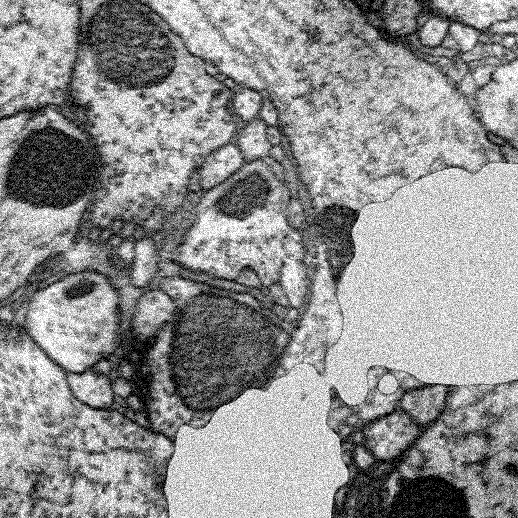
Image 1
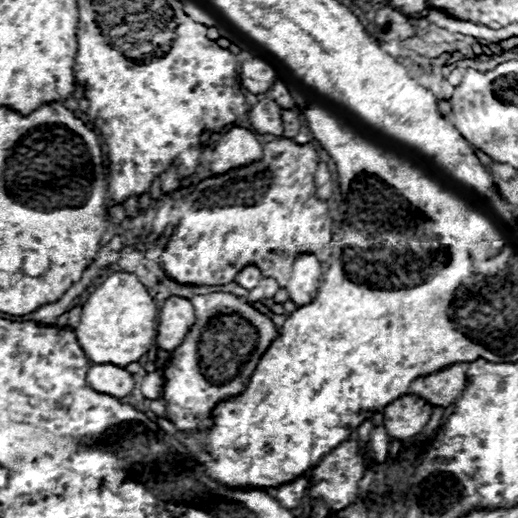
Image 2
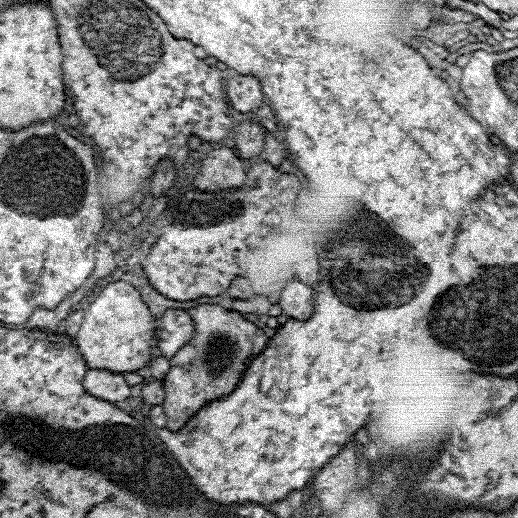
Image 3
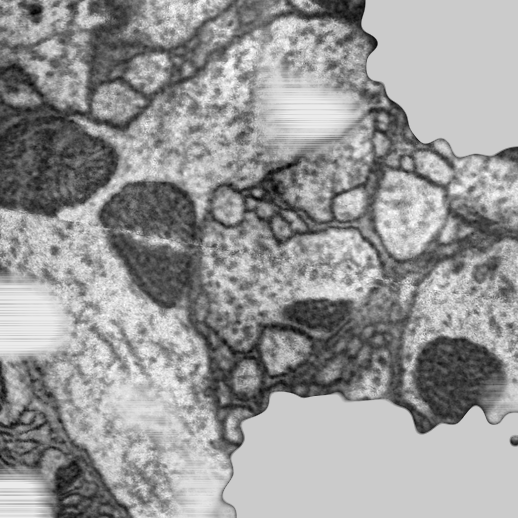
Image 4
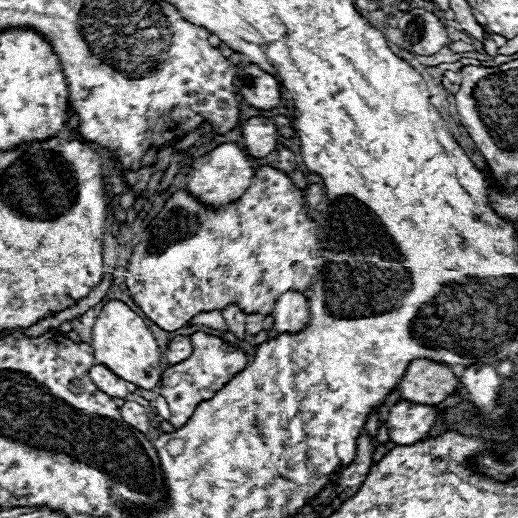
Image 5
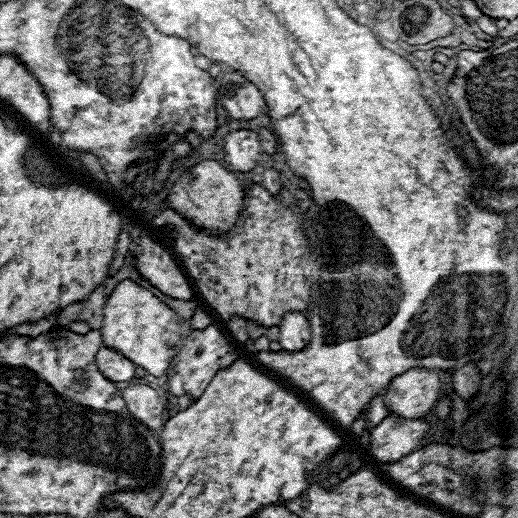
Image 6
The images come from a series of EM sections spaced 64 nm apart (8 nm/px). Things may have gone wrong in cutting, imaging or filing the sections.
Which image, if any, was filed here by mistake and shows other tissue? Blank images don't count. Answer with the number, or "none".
none

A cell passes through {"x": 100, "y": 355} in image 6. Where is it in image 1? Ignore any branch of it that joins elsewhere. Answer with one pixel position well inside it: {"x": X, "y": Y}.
{"x": 93, "y": 390}

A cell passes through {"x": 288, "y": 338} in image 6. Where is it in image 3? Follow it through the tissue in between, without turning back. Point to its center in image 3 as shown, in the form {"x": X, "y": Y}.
{"x": 297, "y": 302}

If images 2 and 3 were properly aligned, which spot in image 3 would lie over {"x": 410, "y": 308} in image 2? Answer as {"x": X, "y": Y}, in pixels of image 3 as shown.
{"x": 401, "y": 320}

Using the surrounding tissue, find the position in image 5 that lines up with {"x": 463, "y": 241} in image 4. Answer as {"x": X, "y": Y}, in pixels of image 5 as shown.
{"x": 67, "y": 316}

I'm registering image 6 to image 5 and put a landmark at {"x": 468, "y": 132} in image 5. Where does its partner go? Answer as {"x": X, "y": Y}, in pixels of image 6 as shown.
{"x": 465, "y": 119}

